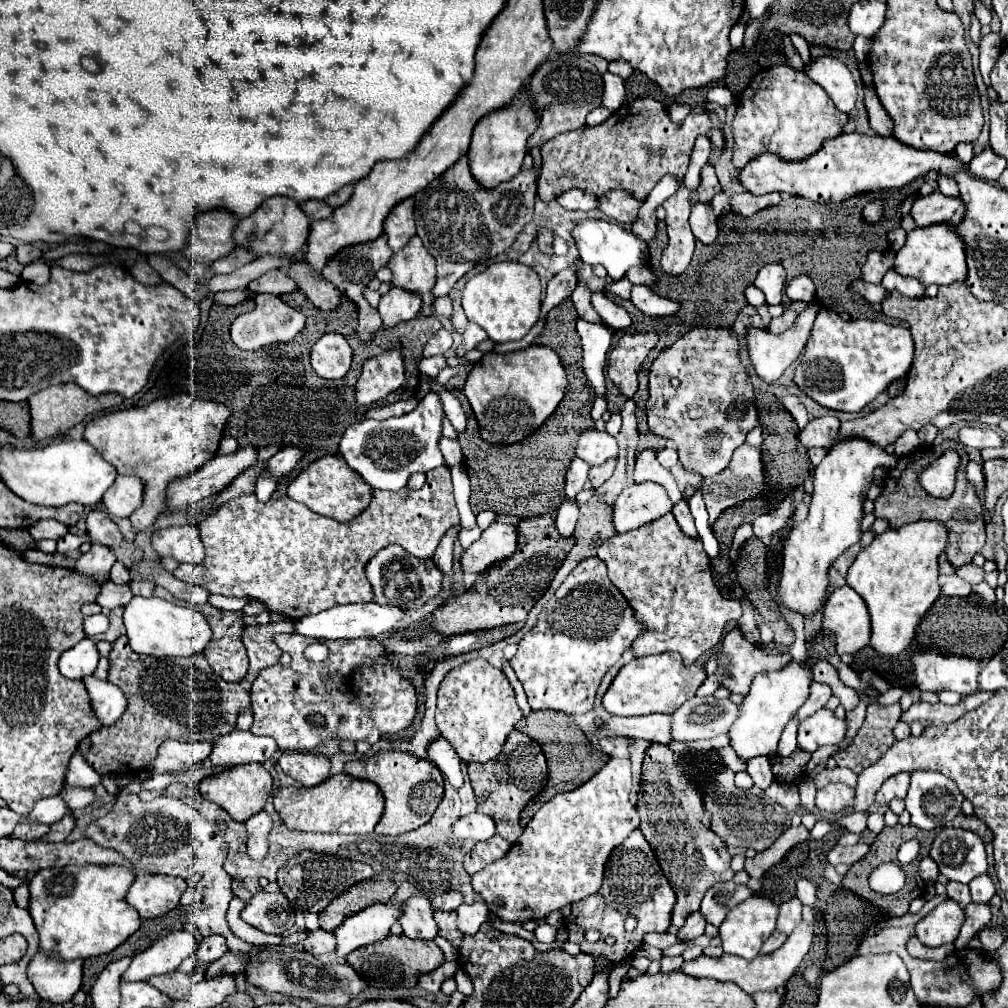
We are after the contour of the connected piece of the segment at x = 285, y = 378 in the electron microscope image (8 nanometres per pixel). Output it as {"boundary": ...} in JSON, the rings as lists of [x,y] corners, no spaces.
{"boundary":[[[245,300],[237,306],[213,304],[201,340],[197,344],[189,344],[189,336],[185,334],[173,342],[155,362],[145,388],[137,396],[125,400],[117,410],[147,406],[157,398],[175,396],[181,392],[189,392],[201,400],[227,404],[231,410],[227,420],[227,436],[233,436],[239,446],[299,446],[305,450],[305,456],[297,464],[299,472],[305,464],[319,456],[337,454],[337,444],[345,428],[355,424],[355,420],[361,422],[365,418],[367,408],[361,408],[361,404],[357,406],[355,400],[355,382],[359,376],[355,366],[339,380],[323,380],[315,374],[309,362],[311,346],[325,332],[339,332],[349,344],[365,344],[357,340],[357,306],[353,300],[343,300],[333,312],[321,312],[313,304],[311,308],[305,306],[303,314],[307,316],[307,322],[295,340],[269,346],[267,352],[243,352],[233,344],[229,328],[239,314],[251,310],[251,300]]]}

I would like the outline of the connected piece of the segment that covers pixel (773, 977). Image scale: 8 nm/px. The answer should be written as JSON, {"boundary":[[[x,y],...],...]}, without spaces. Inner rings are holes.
{"boundary":[[[801,922],[793,930],[791,936],[788,936],[787,942],[775,950],[773,954],[765,956],[765,954],[759,954],[755,960],[751,960],[749,964],[745,960],[741,960],[739,956],[729,956],[729,954],[723,954],[719,958],[709,958],[709,956],[699,956],[691,962],[683,962],[683,966],[679,968],[679,972],[685,972],[689,976],[695,976],[695,978],[715,978],[715,980],[731,980],[735,984],[739,984],[747,994],[753,994],[753,992],[769,992],[769,990],[777,990],[779,986],[783,986],[791,974],[797,970],[797,966],[801,964],[801,960],[805,958],[805,954],[809,952],[814,940],[814,927],[806,922]]]}

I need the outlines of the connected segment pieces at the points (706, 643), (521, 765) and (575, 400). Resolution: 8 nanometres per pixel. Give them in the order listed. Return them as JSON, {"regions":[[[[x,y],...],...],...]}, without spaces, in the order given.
{"regions":[[[[671,512],[653,520],[653,524],[647,524],[645,528],[637,528],[627,534],[615,534],[599,546],[597,556],[607,564],[609,580],[625,596],[625,600],[633,608],[635,618],[647,626],[647,630],[641,632],[631,644],[633,656],[641,658],[663,652],[677,652],[681,654],[685,664],[693,664],[721,642],[727,624],[737,622],[741,618],[739,600],[727,600],[719,594],[719,588],[711,576],[711,560],[703,550],[703,544],[689,540],[681,532]]],[[[513,730],[509,734],[509,740],[505,742],[505,748],[501,750],[501,756],[485,764],[469,764],[469,780],[473,784],[475,794],[483,798],[483,802],[479,804],[479,812],[491,816],[497,824],[497,834],[505,838],[509,844],[513,844],[523,832],[519,824],[519,816],[523,808],[547,784],[547,764],[543,750],[527,734]]],[[[545,326],[545,330],[535,338],[535,342],[549,346],[557,352],[569,378],[569,390],[565,392],[561,404],[551,414],[551,418],[537,432],[525,438],[521,444],[497,446],[497,444],[481,442],[479,432],[477,432],[477,420],[463,394],[467,372],[459,372],[453,378],[453,384],[455,384],[453,396],[461,402],[467,416],[467,428],[459,434],[459,444],[463,448],[467,474],[471,478],[471,510],[475,514],[479,514],[481,510],[493,510],[497,514],[513,514],[513,516],[529,518],[529,516],[543,516],[559,508],[559,504],[565,500],[565,472],[575,456],[579,432],[583,434],[585,430],[595,426],[595,422],[589,416],[595,396],[593,396],[593,388],[589,388],[589,382],[585,380],[585,374],[581,372],[579,334],[561,332],[561,330]]]]}

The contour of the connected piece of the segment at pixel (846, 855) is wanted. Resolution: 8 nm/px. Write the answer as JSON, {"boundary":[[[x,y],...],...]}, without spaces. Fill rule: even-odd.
{"boundary":[[[859,842],[855,846],[833,846],[831,852],[829,852],[829,862],[835,866],[835,864],[855,864],[857,860],[861,860],[865,854],[869,852],[869,846]]]}

